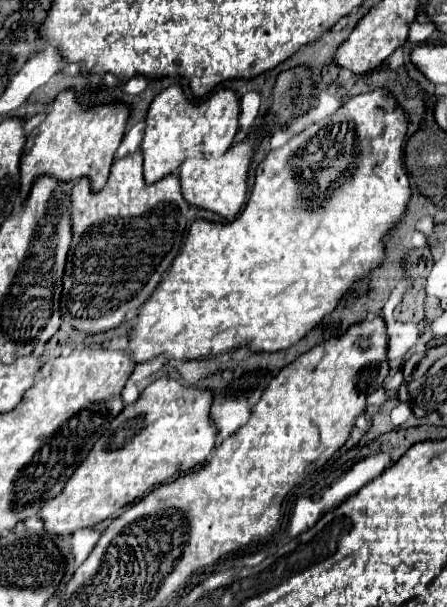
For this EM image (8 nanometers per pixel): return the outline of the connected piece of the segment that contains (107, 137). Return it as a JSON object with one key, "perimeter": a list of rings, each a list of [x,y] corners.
{"perimeter":[[[73,91],[59,93],[45,121],[33,129],[25,141],[19,161],[21,199],[27,199],[35,179],[41,175],[51,175],[57,181],[77,181],[87,177],[91,181],[91,191],[103,189],[113,165],[113,155],[123,139],[127,117],[129,107],[123,103],[85,109],[77,103]]]}

